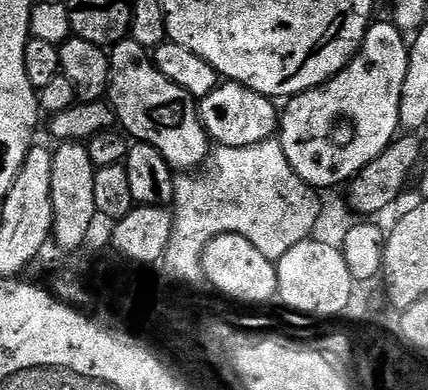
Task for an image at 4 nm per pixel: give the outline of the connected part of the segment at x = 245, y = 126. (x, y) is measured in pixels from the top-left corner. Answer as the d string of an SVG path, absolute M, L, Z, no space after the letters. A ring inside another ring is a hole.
M223 81L198 102L198 115L211 143L228 148L248 148L275 137L280 130L280 110L275 99L266 98L238 82Z

